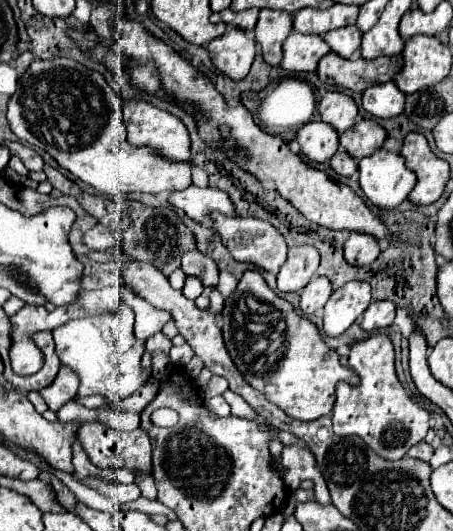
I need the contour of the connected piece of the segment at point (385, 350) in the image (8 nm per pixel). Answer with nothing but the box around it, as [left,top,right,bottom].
[332,334,430,460]

